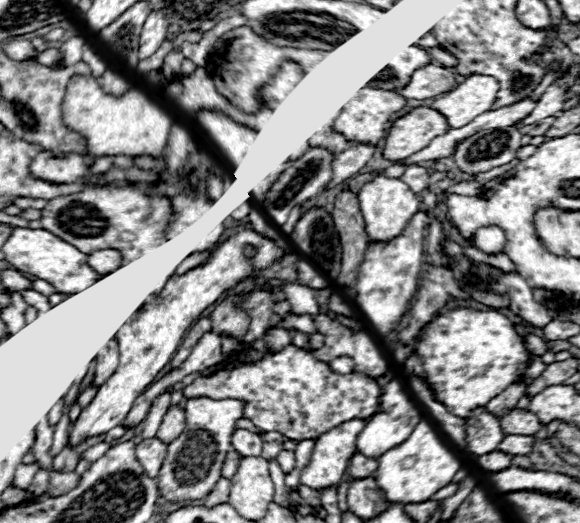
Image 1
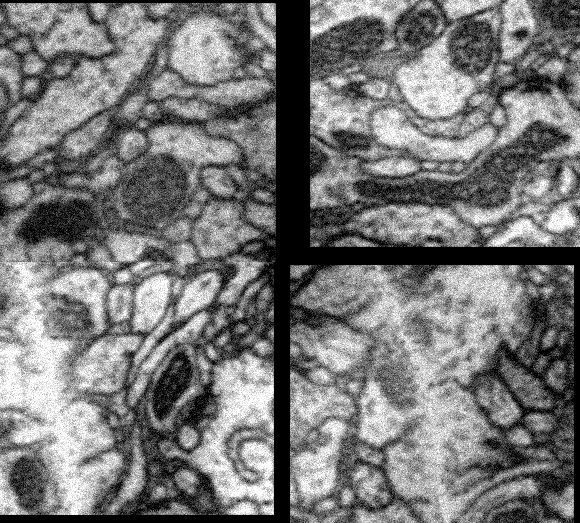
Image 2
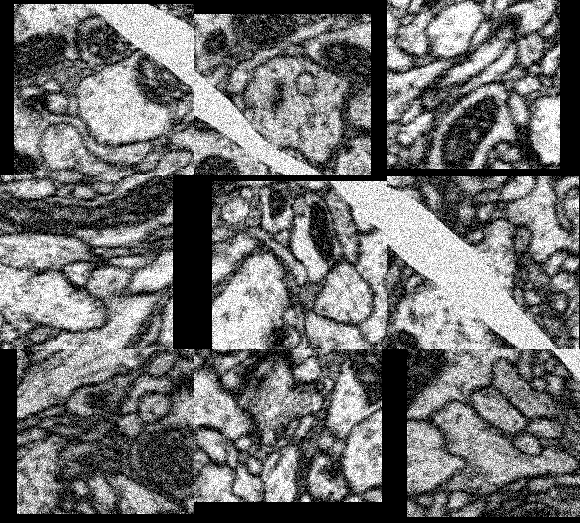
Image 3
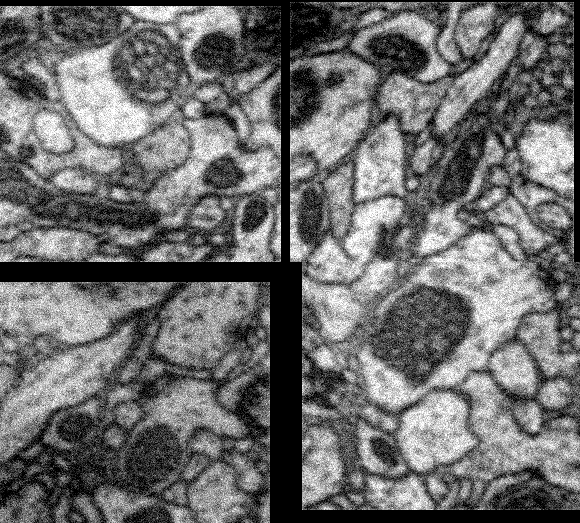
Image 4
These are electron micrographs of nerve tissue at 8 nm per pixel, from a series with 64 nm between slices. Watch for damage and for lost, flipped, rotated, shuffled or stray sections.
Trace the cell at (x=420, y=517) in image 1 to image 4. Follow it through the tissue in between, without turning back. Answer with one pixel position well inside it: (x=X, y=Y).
(x=438, y=488)

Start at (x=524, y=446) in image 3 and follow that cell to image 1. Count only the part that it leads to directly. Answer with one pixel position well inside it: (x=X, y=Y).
(x=494, y=462)

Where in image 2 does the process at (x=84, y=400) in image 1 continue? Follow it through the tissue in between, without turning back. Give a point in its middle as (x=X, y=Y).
(x=31, y=86)

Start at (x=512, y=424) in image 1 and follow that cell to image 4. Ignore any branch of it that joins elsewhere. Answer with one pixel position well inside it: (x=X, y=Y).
(x=540, y=330)

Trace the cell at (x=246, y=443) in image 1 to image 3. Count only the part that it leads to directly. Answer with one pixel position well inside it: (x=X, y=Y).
(x=215, y=446)

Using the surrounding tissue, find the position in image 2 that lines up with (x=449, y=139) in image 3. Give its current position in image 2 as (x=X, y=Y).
(x=155, y=405)

